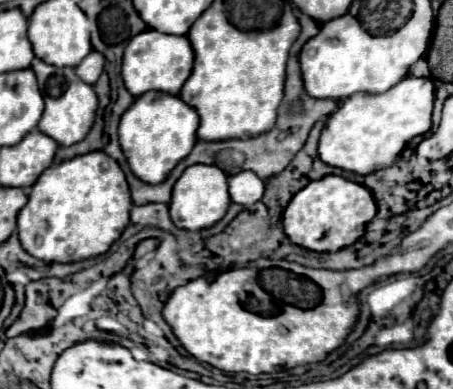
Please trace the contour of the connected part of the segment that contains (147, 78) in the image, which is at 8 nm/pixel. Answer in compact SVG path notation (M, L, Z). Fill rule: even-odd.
M143 30L129 40L123 56L123 82L133 96L141 96L145 90L161 90L167 94L179 94L185 78L189 78L193 68L193 48L187 36L161 34L157 30Z

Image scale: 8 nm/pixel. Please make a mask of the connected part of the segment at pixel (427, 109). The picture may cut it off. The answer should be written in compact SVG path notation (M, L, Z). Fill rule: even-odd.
M405 76L399 84L383 94L357 92L341 100L339 108L329 116L321 132L319 158L329 166L357 174L369 174L391 166L411 138L429 132L433 98L435 88L431 78Z

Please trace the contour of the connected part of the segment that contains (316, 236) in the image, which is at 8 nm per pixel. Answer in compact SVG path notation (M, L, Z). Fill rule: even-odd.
M325 176L299 190L283 212L283 226L289 240L315 252L337 252L351 246L365 234L365 226L375 218L377 204L373 192L341 176Z

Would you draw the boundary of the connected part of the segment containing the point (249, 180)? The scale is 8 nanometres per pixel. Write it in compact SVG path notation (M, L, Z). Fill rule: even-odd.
M243 170L241 174L229 176L229 196L233 202L241 206L253 206L263 196L263 180L257 178L257 174Z

